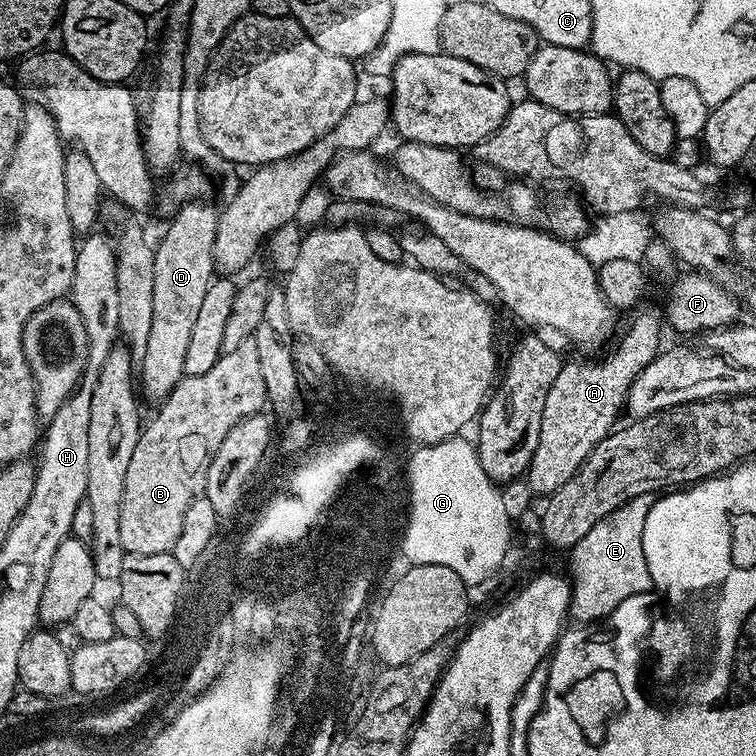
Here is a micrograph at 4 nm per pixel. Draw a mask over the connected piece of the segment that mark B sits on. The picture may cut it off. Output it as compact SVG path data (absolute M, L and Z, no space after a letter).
M253 340L242 342L242 346L237 346L235 350L230 350L220 355L218 362L214 362L214 366L210 366L210 370L206 370L206 374L194 374L193 376L183 376L176 383L174 390L159 405L160 408L156 412L156 417L152 421L145 423L140 430L138 438L138 446L134 446L134 455L130 457L130 467L126 469L126 490L122 490L122 519L121 533L122 546L125 553L133 552L134 554L162 554L163 552L172 552L175 543L178 542L178 536L182 533L183 518L186 517L186 510L190 509L191 503L203 493L204 477L206 475L205 465L200 464L200 448L208 448L214 450L222 442L222 438L226 438L226 434L230 434L230 430L234 430L234 426L238 426L238 422L242 422L248 416L257 415L261 411L260 407L265 407L268 395L266 394L266 382L262 378L262 366L258 363L258 346Z

